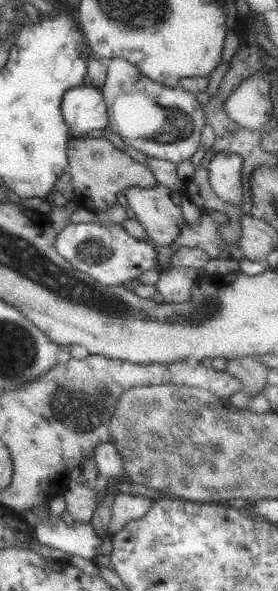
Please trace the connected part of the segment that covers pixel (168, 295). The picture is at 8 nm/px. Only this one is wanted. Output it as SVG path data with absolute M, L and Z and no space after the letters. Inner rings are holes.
M193 268L162 269L155 284L156 290L165 303L183 303L191 299L191 287L197 280Z

